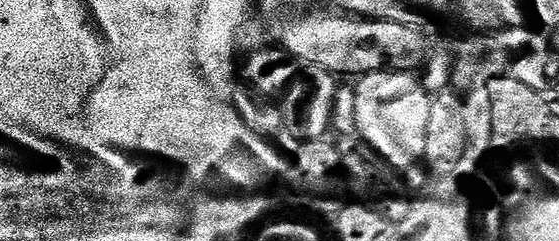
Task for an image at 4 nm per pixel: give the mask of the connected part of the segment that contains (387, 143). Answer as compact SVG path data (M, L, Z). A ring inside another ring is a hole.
M382 70L362 75L354 85L357 134L396 170L404 170L422 161L426 129L429 128L430 93L414 73Z

